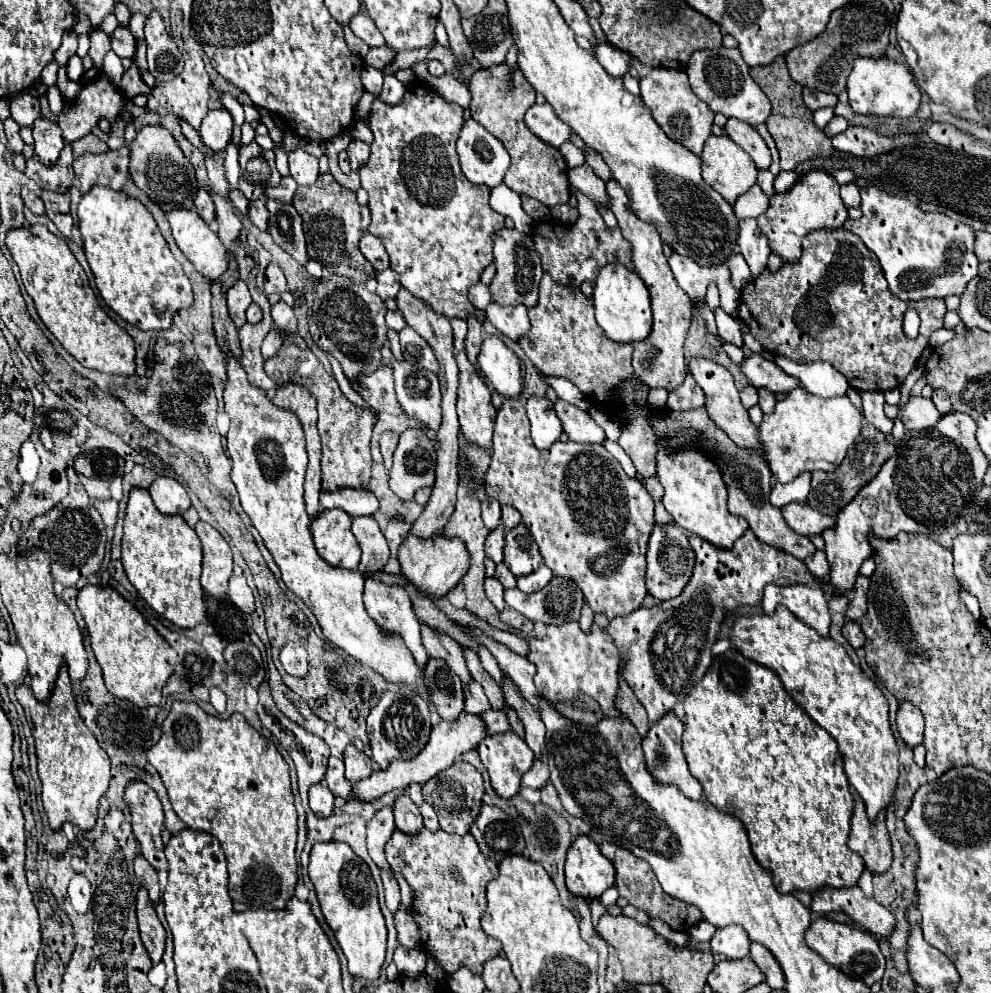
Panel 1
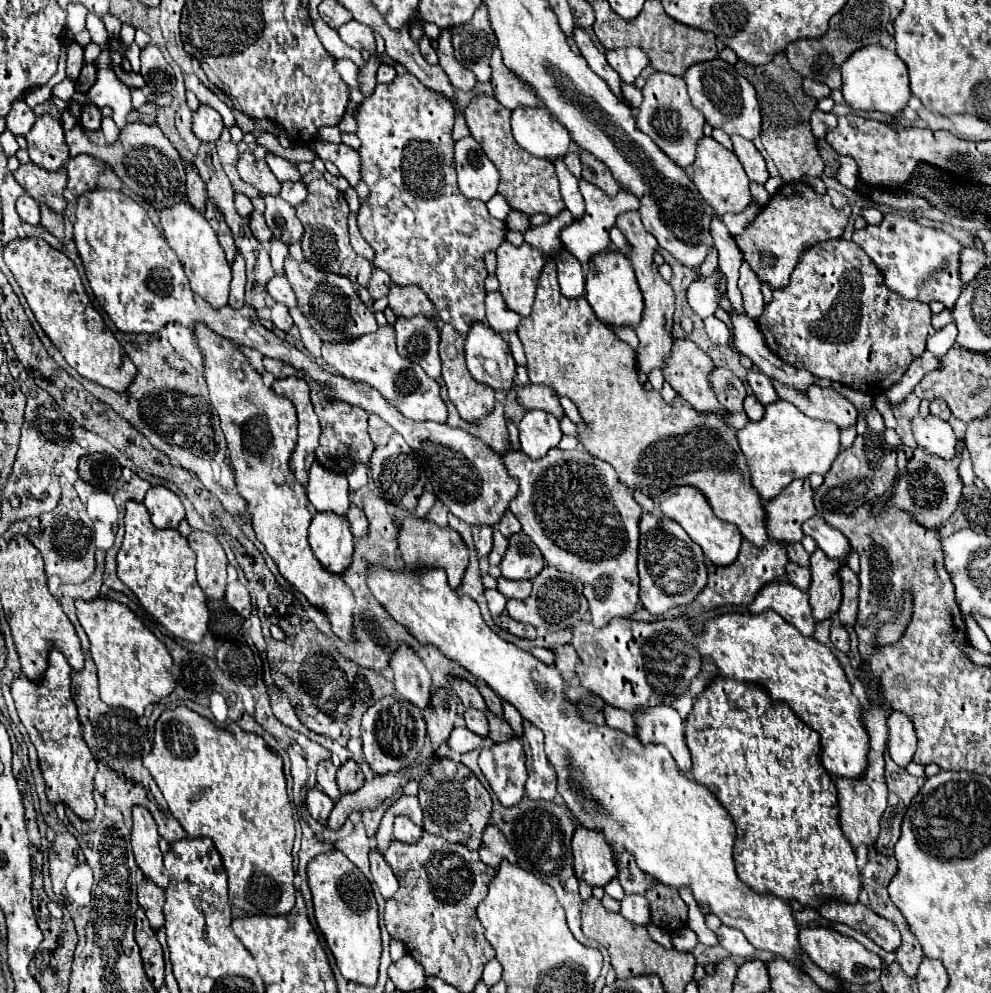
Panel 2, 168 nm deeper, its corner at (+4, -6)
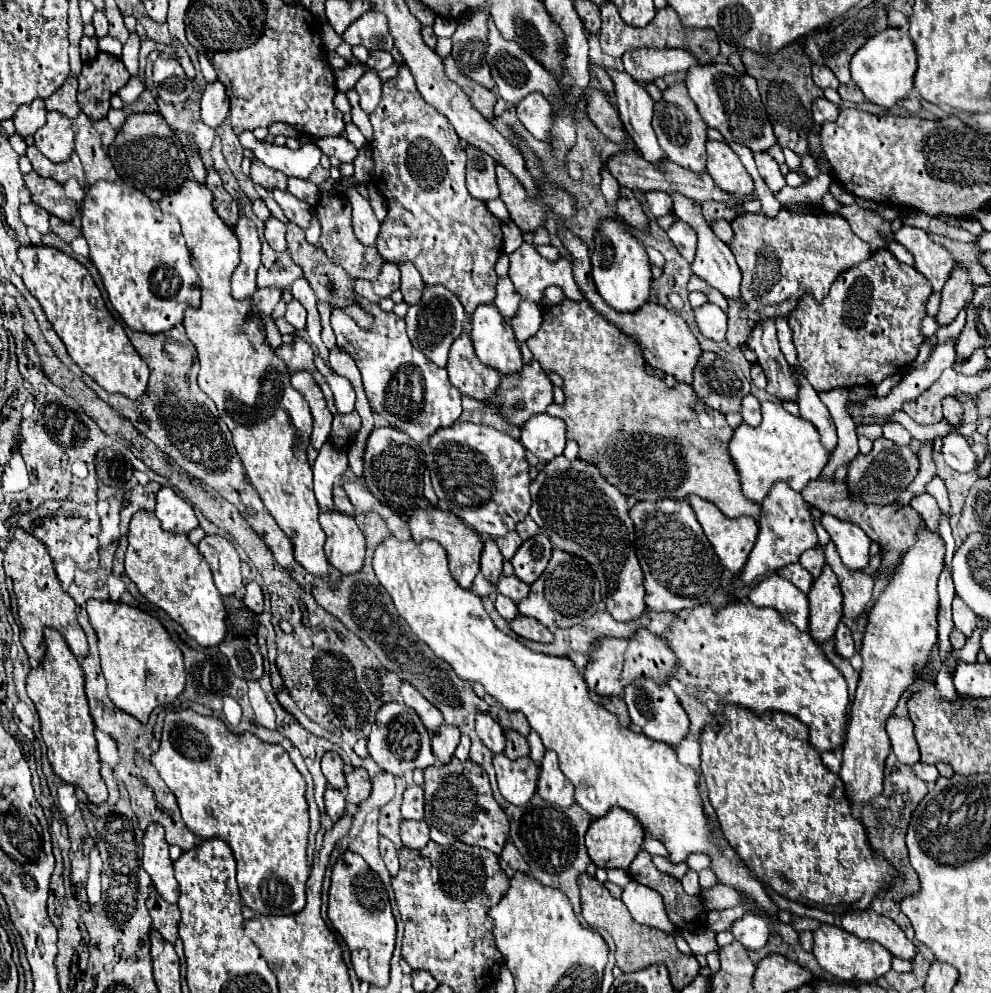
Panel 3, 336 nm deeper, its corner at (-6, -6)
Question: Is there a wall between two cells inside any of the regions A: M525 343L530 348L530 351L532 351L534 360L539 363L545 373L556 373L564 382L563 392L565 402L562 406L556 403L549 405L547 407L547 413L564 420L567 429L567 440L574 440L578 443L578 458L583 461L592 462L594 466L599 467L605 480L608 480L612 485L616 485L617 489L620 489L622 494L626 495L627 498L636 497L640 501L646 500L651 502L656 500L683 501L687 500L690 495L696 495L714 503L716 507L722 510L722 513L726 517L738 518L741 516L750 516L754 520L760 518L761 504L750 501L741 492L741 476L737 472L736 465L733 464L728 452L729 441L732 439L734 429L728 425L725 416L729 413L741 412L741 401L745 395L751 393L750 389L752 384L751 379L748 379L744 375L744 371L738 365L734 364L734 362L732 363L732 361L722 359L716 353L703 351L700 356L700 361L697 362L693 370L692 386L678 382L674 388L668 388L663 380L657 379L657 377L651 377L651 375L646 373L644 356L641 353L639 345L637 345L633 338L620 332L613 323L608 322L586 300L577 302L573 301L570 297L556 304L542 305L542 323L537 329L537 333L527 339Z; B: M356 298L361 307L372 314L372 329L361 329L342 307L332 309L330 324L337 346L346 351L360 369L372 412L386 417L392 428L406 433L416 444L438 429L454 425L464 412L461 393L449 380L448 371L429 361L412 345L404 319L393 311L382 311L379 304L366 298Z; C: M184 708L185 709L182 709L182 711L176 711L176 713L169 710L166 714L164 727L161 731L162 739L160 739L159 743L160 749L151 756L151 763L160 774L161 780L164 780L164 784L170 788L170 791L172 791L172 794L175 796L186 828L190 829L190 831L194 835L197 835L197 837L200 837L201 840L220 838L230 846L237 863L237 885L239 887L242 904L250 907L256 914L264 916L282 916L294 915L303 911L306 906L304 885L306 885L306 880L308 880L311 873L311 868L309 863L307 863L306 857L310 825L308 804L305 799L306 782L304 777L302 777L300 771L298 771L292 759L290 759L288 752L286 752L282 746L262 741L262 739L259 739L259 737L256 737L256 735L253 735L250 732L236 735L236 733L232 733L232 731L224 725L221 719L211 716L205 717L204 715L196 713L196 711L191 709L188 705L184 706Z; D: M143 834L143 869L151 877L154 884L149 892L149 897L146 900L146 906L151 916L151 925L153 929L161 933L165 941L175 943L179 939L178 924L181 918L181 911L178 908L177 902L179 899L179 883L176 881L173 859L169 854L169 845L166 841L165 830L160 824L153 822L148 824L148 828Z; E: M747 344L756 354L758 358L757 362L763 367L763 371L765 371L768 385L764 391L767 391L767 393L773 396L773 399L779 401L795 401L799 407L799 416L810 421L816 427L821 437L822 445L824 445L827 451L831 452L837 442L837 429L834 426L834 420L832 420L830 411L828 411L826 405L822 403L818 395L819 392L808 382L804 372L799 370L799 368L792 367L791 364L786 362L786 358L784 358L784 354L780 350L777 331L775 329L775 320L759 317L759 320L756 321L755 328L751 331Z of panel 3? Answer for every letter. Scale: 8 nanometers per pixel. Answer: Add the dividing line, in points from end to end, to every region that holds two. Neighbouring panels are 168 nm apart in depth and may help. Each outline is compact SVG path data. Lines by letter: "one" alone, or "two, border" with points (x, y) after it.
A: two, border (692, 386), (696, 395), (703, 402), (709, 407), (716, 408), (724, 416)
B: one
C: one
D: two, border (153, 888), (166, 900), (176, 904)
E: two, border (793, 367), (792, 373), (798, 383), (795, 400)

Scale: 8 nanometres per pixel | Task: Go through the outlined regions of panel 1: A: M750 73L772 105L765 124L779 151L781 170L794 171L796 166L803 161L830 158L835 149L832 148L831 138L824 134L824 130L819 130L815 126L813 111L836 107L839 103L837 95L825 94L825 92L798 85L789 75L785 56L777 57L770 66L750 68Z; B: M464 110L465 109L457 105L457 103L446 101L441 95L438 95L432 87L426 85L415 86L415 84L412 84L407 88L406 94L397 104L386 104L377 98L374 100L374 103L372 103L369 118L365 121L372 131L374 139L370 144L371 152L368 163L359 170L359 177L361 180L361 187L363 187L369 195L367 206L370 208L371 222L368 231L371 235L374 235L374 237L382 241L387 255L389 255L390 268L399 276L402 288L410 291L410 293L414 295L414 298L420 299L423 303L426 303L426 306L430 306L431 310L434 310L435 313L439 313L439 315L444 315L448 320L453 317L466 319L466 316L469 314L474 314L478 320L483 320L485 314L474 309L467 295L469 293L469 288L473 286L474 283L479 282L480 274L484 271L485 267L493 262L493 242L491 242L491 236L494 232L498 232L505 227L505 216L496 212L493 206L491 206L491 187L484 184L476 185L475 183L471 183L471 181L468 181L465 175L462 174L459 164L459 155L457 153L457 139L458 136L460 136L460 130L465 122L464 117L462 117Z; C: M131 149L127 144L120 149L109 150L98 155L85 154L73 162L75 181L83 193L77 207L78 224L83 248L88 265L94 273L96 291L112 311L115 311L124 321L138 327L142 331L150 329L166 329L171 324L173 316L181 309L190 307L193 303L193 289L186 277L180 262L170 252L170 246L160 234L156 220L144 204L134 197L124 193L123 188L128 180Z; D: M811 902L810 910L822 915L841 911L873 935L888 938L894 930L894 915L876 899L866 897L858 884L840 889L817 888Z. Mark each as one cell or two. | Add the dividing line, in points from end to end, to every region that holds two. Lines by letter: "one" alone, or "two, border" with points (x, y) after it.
A: two, border (803, 88), (802, 101), (812, 112)
B: one
C: two, border (123, 190), (116, 190), (109, 186), (96, 184), (83, 194)
D: one

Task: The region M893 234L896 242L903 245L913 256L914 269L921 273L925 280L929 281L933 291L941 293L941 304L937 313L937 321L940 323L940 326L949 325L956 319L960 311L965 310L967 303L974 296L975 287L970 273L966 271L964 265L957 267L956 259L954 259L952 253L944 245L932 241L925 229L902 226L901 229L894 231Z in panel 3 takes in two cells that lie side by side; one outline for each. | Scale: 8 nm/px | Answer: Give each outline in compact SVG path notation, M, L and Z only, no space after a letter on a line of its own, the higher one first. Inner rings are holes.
M902 226L893 234L896 242L913 256L914 269L929 281L933 291L941 293L956 267L952 253L944 245L932 241L925 229Z
M964 265L955 267L949 282L941 291L941 304L937 313L937 321L940 326L952 323L960 311L965 310L967 303L974 296L974 283L972 277Z

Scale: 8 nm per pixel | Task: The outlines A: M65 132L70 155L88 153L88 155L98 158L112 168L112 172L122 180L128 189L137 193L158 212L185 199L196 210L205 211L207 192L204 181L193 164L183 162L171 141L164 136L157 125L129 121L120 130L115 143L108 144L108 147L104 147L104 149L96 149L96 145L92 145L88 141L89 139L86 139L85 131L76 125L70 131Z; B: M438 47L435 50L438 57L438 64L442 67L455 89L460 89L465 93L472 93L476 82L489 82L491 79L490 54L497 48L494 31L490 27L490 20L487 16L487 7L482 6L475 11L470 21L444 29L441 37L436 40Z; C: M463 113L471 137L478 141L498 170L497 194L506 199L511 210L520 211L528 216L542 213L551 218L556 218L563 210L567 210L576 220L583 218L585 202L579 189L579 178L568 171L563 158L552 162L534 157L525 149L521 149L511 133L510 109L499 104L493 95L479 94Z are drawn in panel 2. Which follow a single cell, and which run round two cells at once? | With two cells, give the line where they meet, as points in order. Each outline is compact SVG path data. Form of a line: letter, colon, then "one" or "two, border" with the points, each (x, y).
A: two, border (186, 163), (184, 165), (186, 198)
B: two, border (449, 30), (453, 56), (477, 80)
C: two, border (553, 162), (555, 173), (559, 180), (559, 191), (566, 209)

